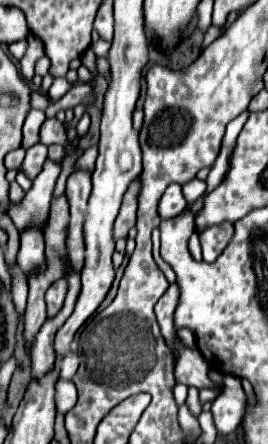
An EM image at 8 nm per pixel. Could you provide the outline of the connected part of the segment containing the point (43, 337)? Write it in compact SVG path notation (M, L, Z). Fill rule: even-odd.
M71 272L71 274L67 276L67 282L69 282L69 290L67 290L63 308L59 310L59 314L55 314L55 316L51 316L51 318L47 318L47 320L43 322L43 328L39 328L39 332L35 334L35 344L31 346L33 376L37 376L37 378L47 374L55 363L53 338L55 338L57 328L59 328L59 326L69 318L69 314L73 312L73 306L75 306L79 288L81 288L79 272Z

